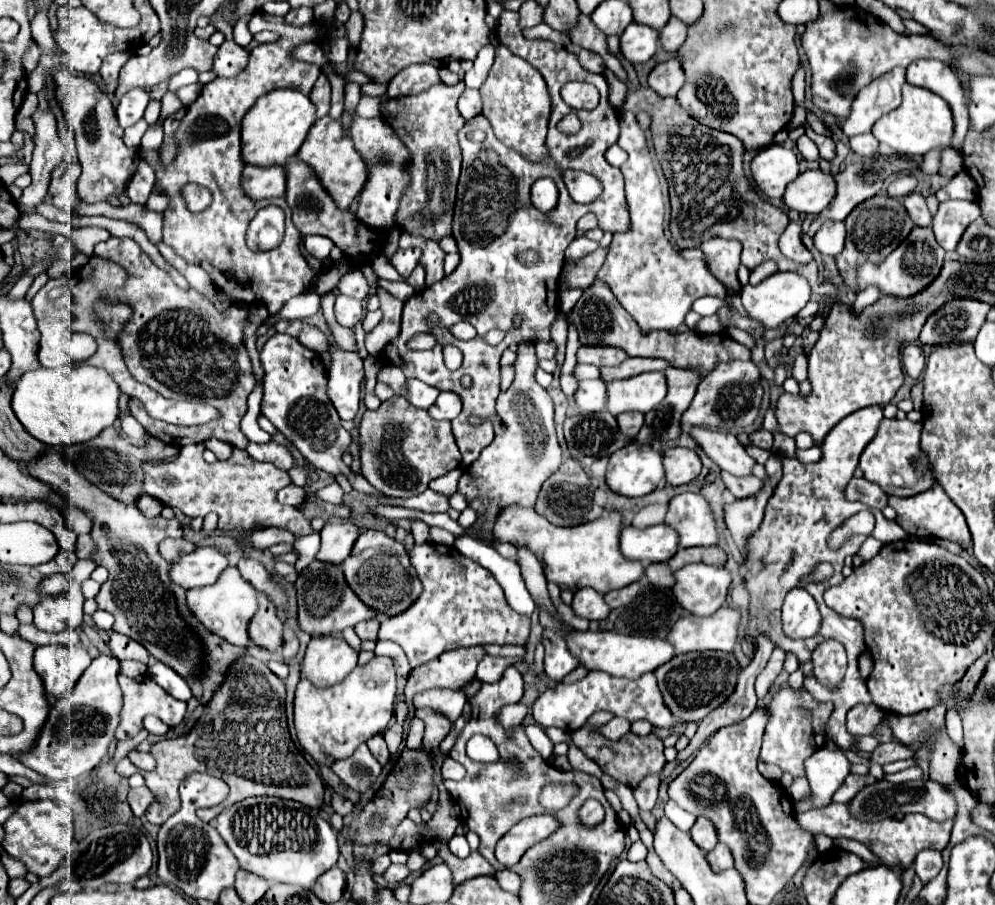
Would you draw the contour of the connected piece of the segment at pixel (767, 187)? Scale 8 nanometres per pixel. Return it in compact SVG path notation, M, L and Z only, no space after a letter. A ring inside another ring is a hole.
M781 130L773 143L761 149L751 161L751 175L767 197L781 197L787 183L799 175L799 159L795 151L780 145L787 139L788 131Z

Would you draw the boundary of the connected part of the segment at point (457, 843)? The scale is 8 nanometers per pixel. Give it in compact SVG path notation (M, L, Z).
M453 835L451 841L449 841L449 849L453 855L457 855L459 859L465 859L469 855L469 845L467 845L467 839L465 835Z

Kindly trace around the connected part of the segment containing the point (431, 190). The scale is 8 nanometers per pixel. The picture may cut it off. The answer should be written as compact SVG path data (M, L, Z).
M459 81L453 87L433 85L419 95L381 101L383 119L409 151L409 187L405 187L401 207L397 209L397 227L403 233L439 241L453 231L453 207L461 171L461 149L457 143L457 133L465 125L465 119L457 111L457 99L463 89L465 83Z

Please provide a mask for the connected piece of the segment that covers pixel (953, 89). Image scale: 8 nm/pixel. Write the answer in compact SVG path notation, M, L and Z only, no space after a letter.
M917 61L907 67L907 83L929 89L941 99L945 99L953 111L955 121L955 135L953 135L953 149L961 151L961 143L969 129L967 105L965 105L965 91L957 77L957 73L941 61Z

